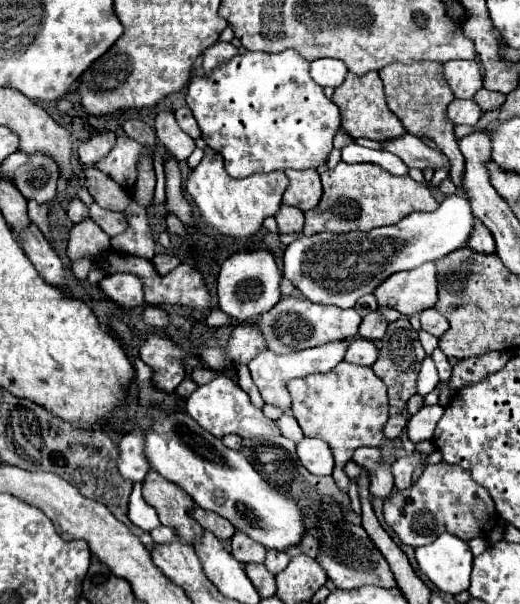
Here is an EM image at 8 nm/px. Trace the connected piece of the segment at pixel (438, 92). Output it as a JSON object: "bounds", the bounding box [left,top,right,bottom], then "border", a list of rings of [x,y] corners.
{"bounds":[379,61,465,189],"border":[[[419,61],[419,63],[391,63],[379,71],[383,85],[385,85],[385,97],[389,109],[401,119],[407,133],[429,141],[437,149],[449,157],[449,179],[463,189],[463,173],[465,173],[465,159],[457,145],[457,139],[453,135],[453,125],[445,117],[447,105],[455,99],[453,91],[449,89],[445,77],[443,77],[443,65],[431,63],[431,61]]]}

